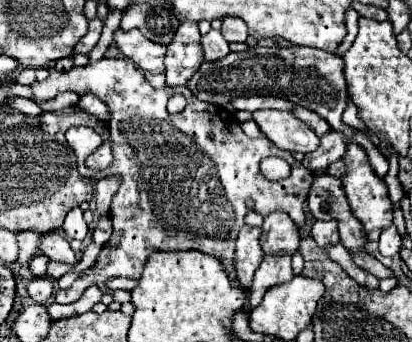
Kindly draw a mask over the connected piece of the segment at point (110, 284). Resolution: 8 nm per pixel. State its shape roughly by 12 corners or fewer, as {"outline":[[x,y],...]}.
{"outline":[[127,277],[107,279],[105,287],[131,291],[137,287],[135,279]]}

